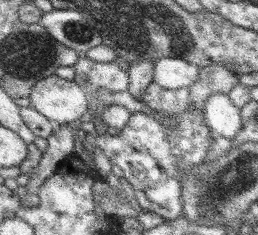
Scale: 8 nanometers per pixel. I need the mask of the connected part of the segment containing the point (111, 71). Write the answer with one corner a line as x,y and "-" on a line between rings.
84,55
74,64
74,82
81,86
88,99
97,91
119,93
128,91
128,74
115,62
93,62

